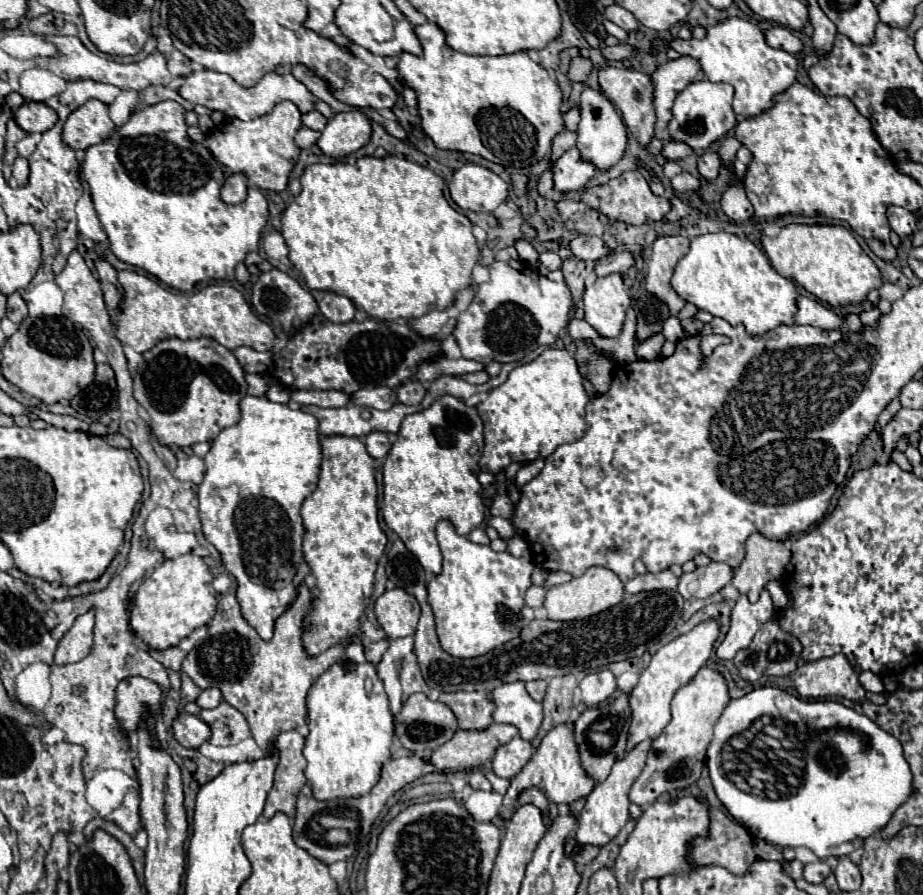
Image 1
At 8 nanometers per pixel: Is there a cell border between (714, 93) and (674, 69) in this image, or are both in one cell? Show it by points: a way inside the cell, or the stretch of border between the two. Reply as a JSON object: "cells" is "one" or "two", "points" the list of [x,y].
{"cells":"two","points":[[672,141],[671,135],[668,133],[668,125],[672,120],[672,109],[676,97],[689,84],[704,80],[705,78]]}

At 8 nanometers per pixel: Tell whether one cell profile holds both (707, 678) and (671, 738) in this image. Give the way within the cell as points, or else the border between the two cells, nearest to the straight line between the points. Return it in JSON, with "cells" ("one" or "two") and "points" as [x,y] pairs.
{"cells":"one","points":[[682,737]]}

